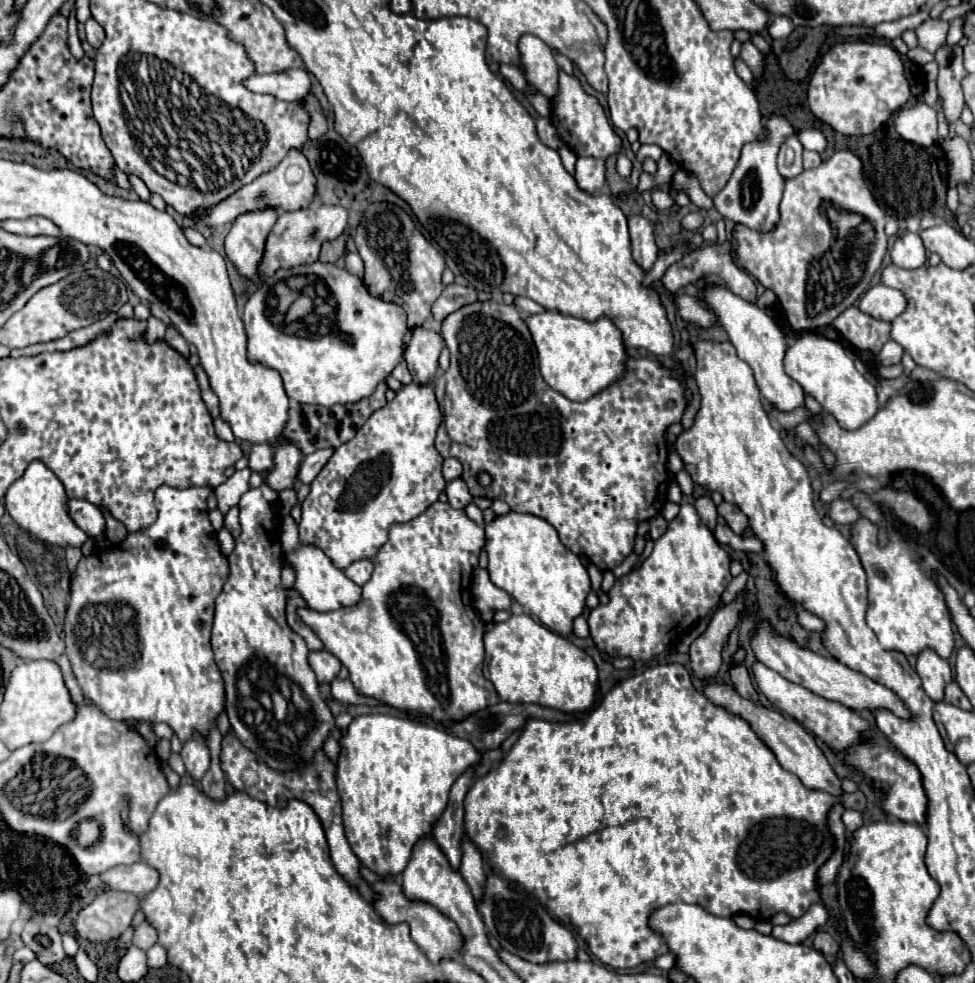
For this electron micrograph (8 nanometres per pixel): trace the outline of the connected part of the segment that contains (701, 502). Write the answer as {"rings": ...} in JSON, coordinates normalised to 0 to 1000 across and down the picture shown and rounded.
{"rings":[[[726,502],[720,504],[720,506],[716,506],[712,510],[712,516],[714,516],[718,528],[732,540],[732,536],[734,536],[734,514],[732,514],[730,506]]]}

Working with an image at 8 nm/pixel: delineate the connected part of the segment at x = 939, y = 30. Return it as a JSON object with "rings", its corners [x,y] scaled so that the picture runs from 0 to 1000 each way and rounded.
{"rings":[[[952,19],[952,21],[948,21],[948,23],[939,30],[942,46],[946,46],[948,50],[958,55],[963,48],[966,48],[966,44],[970,42],[972,27],[974,27],[972,21],[962,21],[962,19]]]}

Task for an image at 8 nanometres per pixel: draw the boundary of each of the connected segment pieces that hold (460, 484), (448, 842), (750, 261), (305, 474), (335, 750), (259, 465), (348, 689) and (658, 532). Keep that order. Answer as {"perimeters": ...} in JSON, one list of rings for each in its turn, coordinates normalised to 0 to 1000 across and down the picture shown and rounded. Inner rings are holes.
{"perimeters":[[[[466,487],[457,493],[457,504],[459,504],[459,512],[466,516],[466,518],[476,518],[482,510],[484,510],[484,504],[478,495],[478,491],[474,487]]],[[[482,780],[478,786],[474,786],[464,805],[462,805],[462,817],[455,825],[455,829],[449,833],[449,837],[443,843],[443,851],[445,856],[451,860],[451,864],[455,866],[455,870],[459,872],[462,880],[466,884],[470,884],[470,878],[474,874],[474,868],[470,866],[470,854],[474,854],[476,849],[476,811],[478,805],[482,803],[482,799],[486,797],[486,782]]],[[[857,154],[851,162],[847,162],[843,168],[823,174],[818,180],[806,184],[804,200],[800,207],[800,225],[792,235],[773,235],[765,229],[753,229],[751,243],[753,243],[753,259],[757,263],[757,270],[767,276],[784,294],[790,294],[796,298],[796,302],[802,308],[804,320],[808,331],[816,339],[835,337],[841,331],[851,331],[866,314],[874,312],[882,300],[890,294],[890,288],[894,280],[903,274],[905,263],[910,255],[910,239],[907,231],[910,226],[910,215],[903,213],[898,207],[888,182],[886,182],[886,170],[880,158],[874,154]],[[851,207],[859,207],[862,211],[868,211],[870,215],[884,215],[884,220],[891,225],[898,235],[896,243],[896,255],[892,255],[890,261],[890,278],[882,282],[878,290],[872,292],[870,300],[864,308],[857,308],[853,312],[847,312],[837,322],[831,322],[827,316],[827,284],[829,284],[829,270],[833,263],[841,263],[853,247],[853,235],[851,227],[847,227],[847,211]]],[[[330,457],[320,463],[314,463],[308,471],[308,477],[306,477],[306,491],[318,493],[322,489],[322,485],[326,483],[326,479],[332,475],[334,467],[338,467],[338,463],[341,463],[341,457]]],[[[338,748],[336,752],[334,752],[334,756],[332,756],[332,766],[334,766],[334,770],[341,774],[341,776],[347,776],[347,768],[349,768],[349,758],[347,758],[347,754]]],[[[265,451],[258,455],[258,461],[256,461],[256,471],[254,475],[258,479],[273,479],[273,477],[279,477],[281,475],[281,459],[283,459],[283,453],[279,451]]],[[[343,691],[343,693],[341,693],[341,707],[343,707],[345,711],[349,711],[350,714],[358,717],[388,717],[384,711],[367,707],[359,691],[357,691],[357,693]]],[[[678,523],[669,527],[666,531],[668,536],[667,547],[670,548],[670,550],[674,549],[683,539],[685,531],[681,528]]]]}

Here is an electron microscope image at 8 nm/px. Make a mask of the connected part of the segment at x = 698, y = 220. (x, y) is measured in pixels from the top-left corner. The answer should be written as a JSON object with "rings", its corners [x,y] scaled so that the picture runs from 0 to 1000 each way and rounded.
{"rings":[[[706,217],[706,219],[699,223],[699,231],[706,233],[706,235],[716,235],[720,229],[722,229],[720,217]]]}

